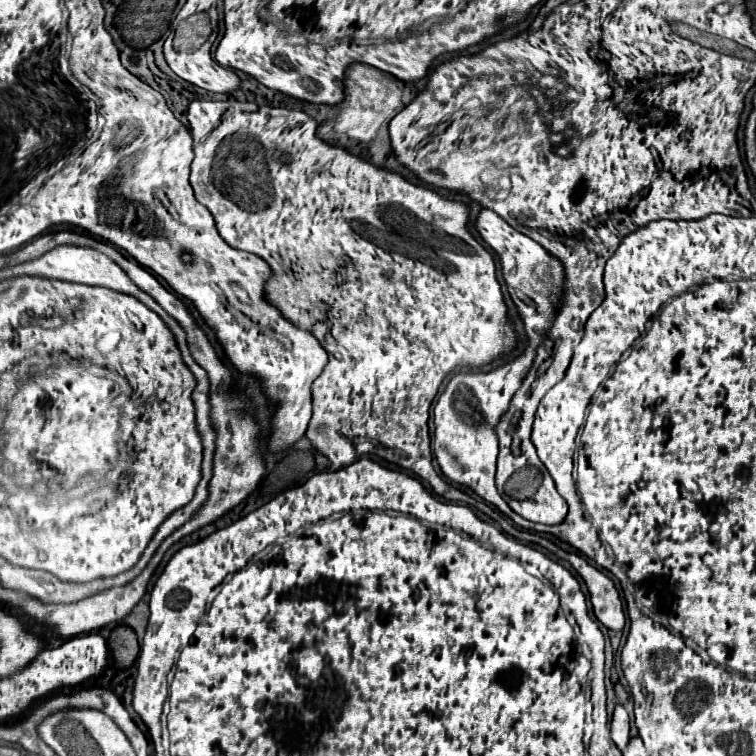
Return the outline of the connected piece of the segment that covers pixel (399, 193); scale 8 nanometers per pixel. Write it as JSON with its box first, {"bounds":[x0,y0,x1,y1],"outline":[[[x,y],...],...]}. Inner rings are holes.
{"bounds":[188,100,624,630],"outline":[[[194,100],[188,108],[188,120],[190,120],[190,132],[194,138],[194,162],[192,162],[192,174],[190,174],[190,184],[194,188],[196,200],[200,204],[204,204],[210,214],[214,216],[214,221],[220,236],[224,240],[230,242],[230,246],[236,246],[238,250],[248,250],[254,252],[258,256],[262,256],[274,276],[269,278],[266,283],[266,298],[274,306],[276,306],[284,318],[292,322],[299,328],[306,328],[312,332],[324,346],[324,350],[328,350],[330,354],[330,362],[326,366],[326,370],[322,372],[322,376],[314,382],[312,390],[314,390],[314,414],[310,420],[310,426],[306,430],[308,440],[328,458],[330,463],[339,469],[358,460],[364,454],[374,454],[380,456],[392,464],[398,464],[404,470],[410,470],[414,474],[418,474],[420,478],[424,478],[432,490],[438,496],[444,496],[446,500],[454,500],[454,502],[466,502],[468,506],[484,512],[486,516],[490,516],[496,524],[500,524],[504,528],[506,534],[510,534],[512,538],[526,542],[526,544],[538,544],[542,548],[546,548],[548,552],[552,552],[556,558],[566,560],[572,564],[572,568],[584,578],[584,582],[588,584],[588,592],[592,596],[592,608],[594,608],[594,616],[610,630],[622,630],[624,628],[624,610],[622,610],[622,602],[618,596],[618,590],[614,586],[614,582],[600,572],[598,568],[594,568],[592,564],[588,564],[582,556],[574,554],[574,552],[564,552],[562,548],[558,548],[556,544],[552,544],[550,540],[538,536],[536,532],[528,532],[518,528],[516,524],[512,524],[510,520],[506,520],[494,506],[486,504],[484,500],[476,500],[472,496],[468,496],[466,492],[448,486],[446,480],[442,480],[432,465],[432,452],[430,448],[430,434],[428,427],[429,410],[436,396],[436,388],[440,388],[444,376],[460,366],[484,366],[490,364],[494,358],[506,356],[516,348],[516,332],[512,328],[512,324],[506,318],[506,304],[502,300],[502,292],[500,292],[500,284],[496,280],[496,264],[492,254],[468,232],[466,222],[468,222],[468,206],[464,206],[462,202],[452,202],[446,198],[440,198],[434,190],[430,190],[428,186],[416,186],[412,182],[406,180],[406,188],[404,188],[404,178],[396,172],[388,172],[384,168],[376,168],[372,164],[366,164],[366,160],[346,152],[344,148],[336,148],[336,146],[328,146],[326,142],[322,142],[316,136],[316,122],[300,110],[288,110],[288,108],[272,108],[272,106],[258,106],[254,102],[238,102],[238,100],[226,100],[226,102],[212,102],[212,100]],[[272,118],[280,118],[280,124],[270,126],[268,122]],[[340,256],[346,256],[348,262],[342,262]],[[314,302],[322,302],[326,306],[326,318],[318,320],[318,306],[314,306]]]}

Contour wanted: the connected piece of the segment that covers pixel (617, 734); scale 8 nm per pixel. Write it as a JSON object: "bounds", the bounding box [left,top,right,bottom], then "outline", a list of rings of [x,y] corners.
{"bounds":[610,704,630,750],"outline":[[[618,704],[614,710],[614,718],[612,718],[612,726],[610,726],[610,736],[614,740],[614,744],[624,750],[630,742],[630,722],[628,722],[628,712]]]}

